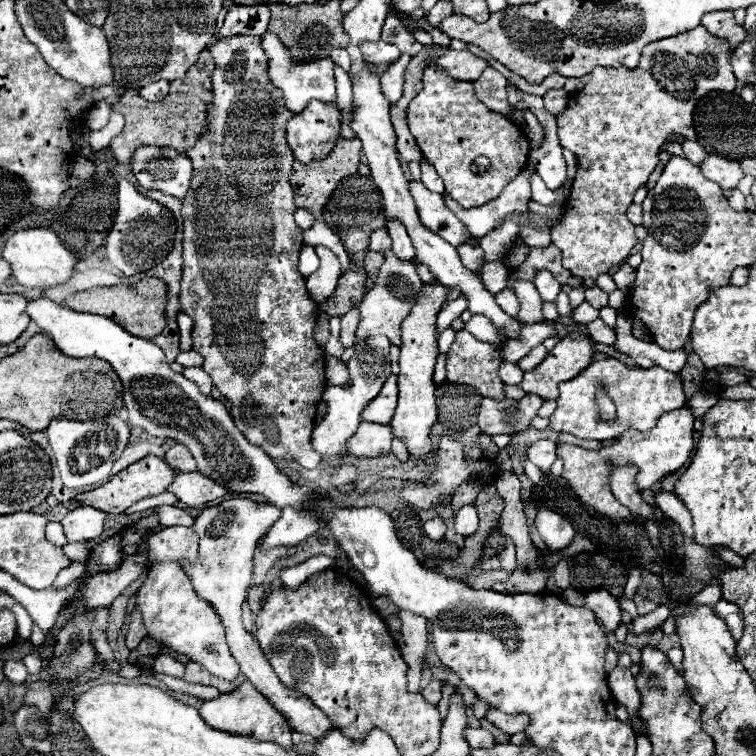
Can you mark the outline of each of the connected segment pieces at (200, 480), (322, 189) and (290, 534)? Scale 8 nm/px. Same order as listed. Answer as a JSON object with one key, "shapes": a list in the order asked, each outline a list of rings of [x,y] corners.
{"shapes":[[[[201,472],[177,474],[175,480],[171,482],[171,488],[167,488],[167,492],[173,492],[177,500],[183,502],[185,506],[203,506],[207,502],[231,494],[229,488],[215,484],[215,480],[203,476]]],[[[339,140],[339,144],[333,148],[333,152],[327,158],[319,160],[319,162],[301,164],[299,160],[295,160],[291,176],[289,176],[289,182],[295,190],[295,204],[307,208],[315,218],[319,218],[323,214],[323,208],[325,208],[327,200],[331,198],[331,194],[339,186],[339,182],[347,176],[357,174],[359,162],[361,162],[361,144],[359,144],[359,140]]],[[[283,508],[281,518],[271,526],[263,540],[263,550],[271,550],[275,546],[297,546],[321,528],[323,524],[319,524],[311,512],[295,512],[295,508]]]]}

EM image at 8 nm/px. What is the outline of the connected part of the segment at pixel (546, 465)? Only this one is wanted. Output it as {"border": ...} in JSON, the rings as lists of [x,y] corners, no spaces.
{"border":[[[549,438],[537,440],[537,442],[529,448],[527,458],[547,474],[549,468],[551,468],[551,464],[555,462],[555,448],[557,448],[557,442],[555,442],[555,440],[549,440]]]}

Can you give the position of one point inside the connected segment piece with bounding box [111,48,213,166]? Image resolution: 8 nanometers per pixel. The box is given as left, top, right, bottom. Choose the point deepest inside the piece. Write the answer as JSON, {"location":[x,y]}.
{"location":[177,121]}

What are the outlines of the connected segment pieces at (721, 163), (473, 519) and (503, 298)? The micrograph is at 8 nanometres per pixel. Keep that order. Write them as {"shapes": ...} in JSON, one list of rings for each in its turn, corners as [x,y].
{"shapes":[[[[709,156],[699,168],[701,168],[705,178],[717,182],[723,190],[737,188],[739,180],[743,178],[739,162],[727,160],[727,158],[721,158],[721,156]]],[[[463,506],[455,514],[455,530],[461,536],[471,536],[477,530],[477,510],[475,506]]],[[[511,280],[507,282],[507,288],[505,288],[501,294],[495,296],[495,300],[497,300],[497,304],[499,304],[509,316],[517,316],[517,312],[519,312],[519,300],[517,300],[515,292],[511,290]]]]}

